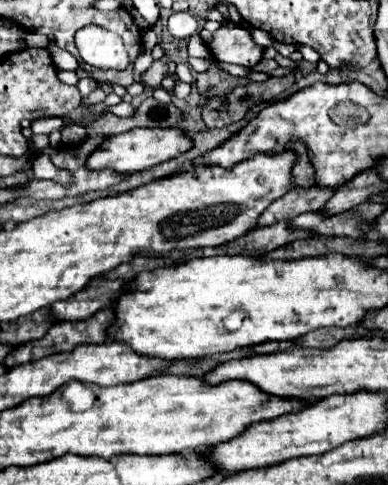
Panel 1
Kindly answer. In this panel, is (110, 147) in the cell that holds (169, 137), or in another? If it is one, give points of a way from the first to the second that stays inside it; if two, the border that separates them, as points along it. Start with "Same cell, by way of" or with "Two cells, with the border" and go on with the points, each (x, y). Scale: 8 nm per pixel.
Same cell, by way of (139, 154)

